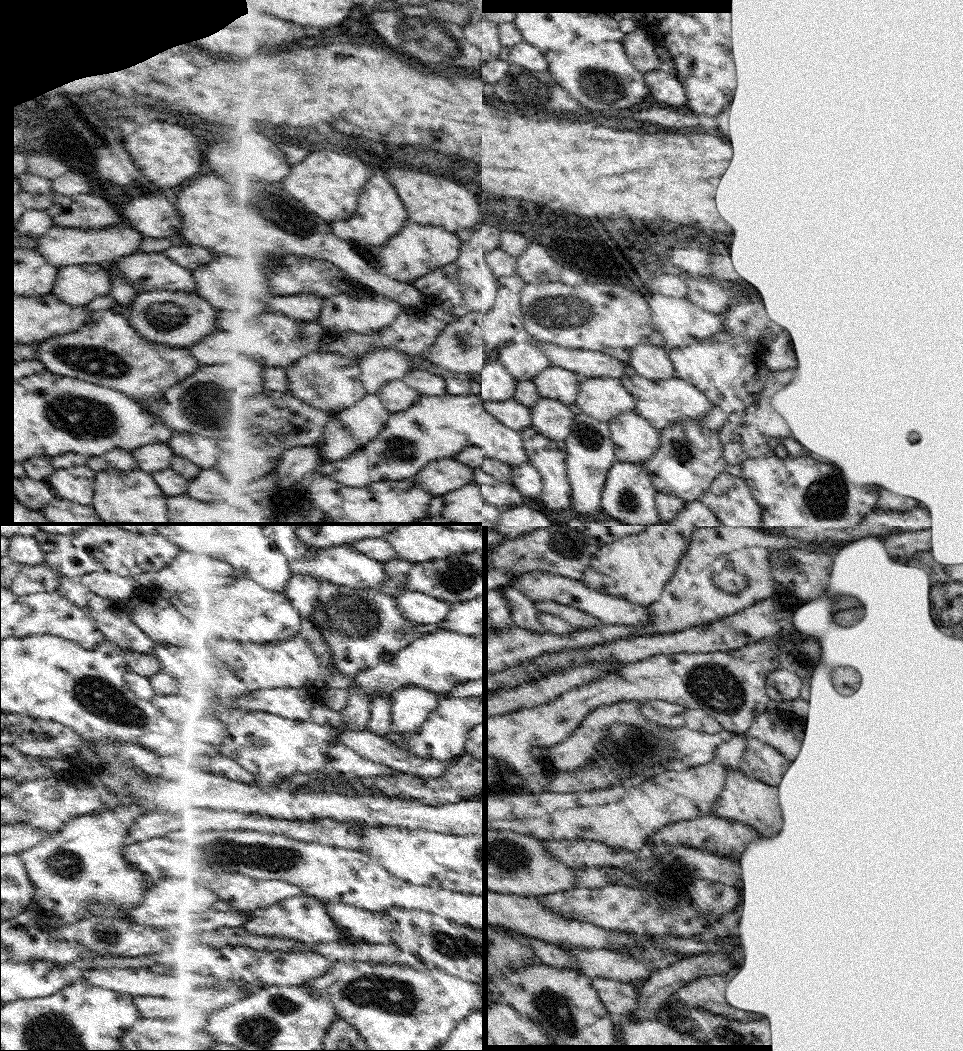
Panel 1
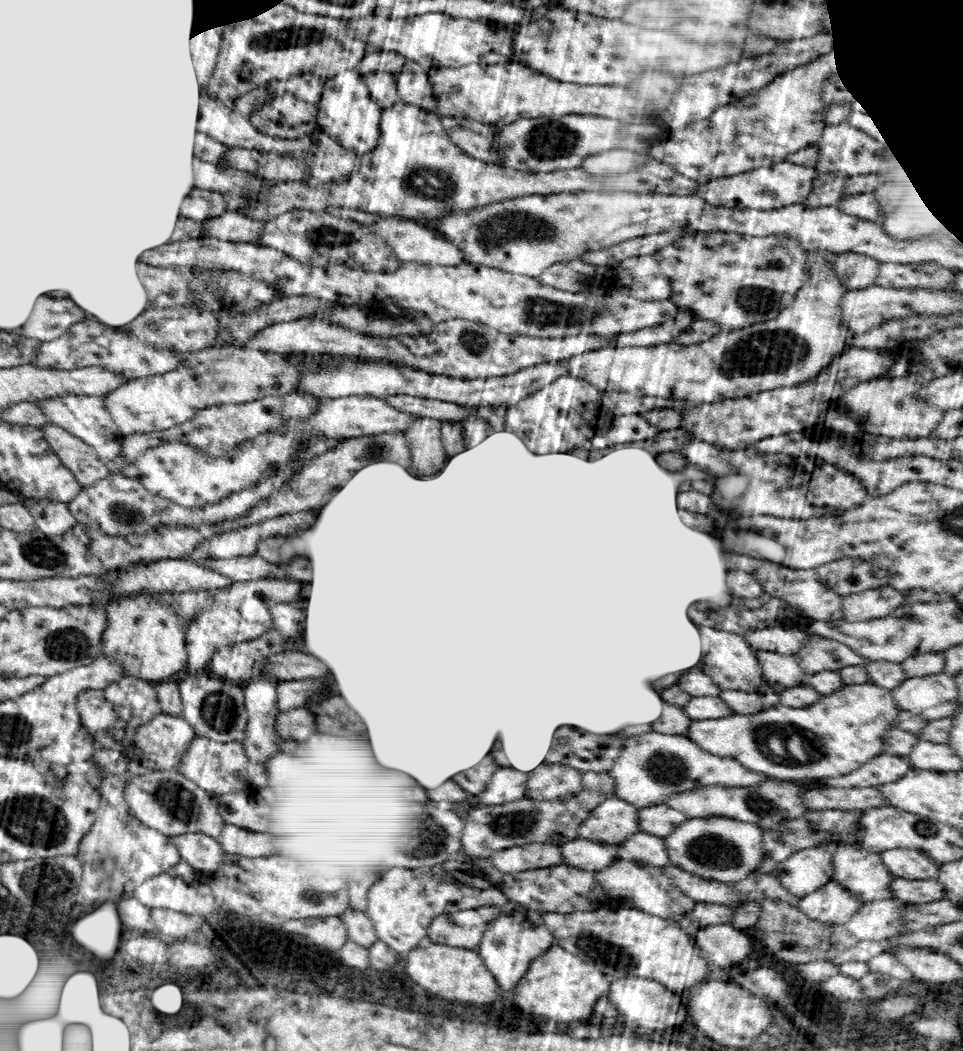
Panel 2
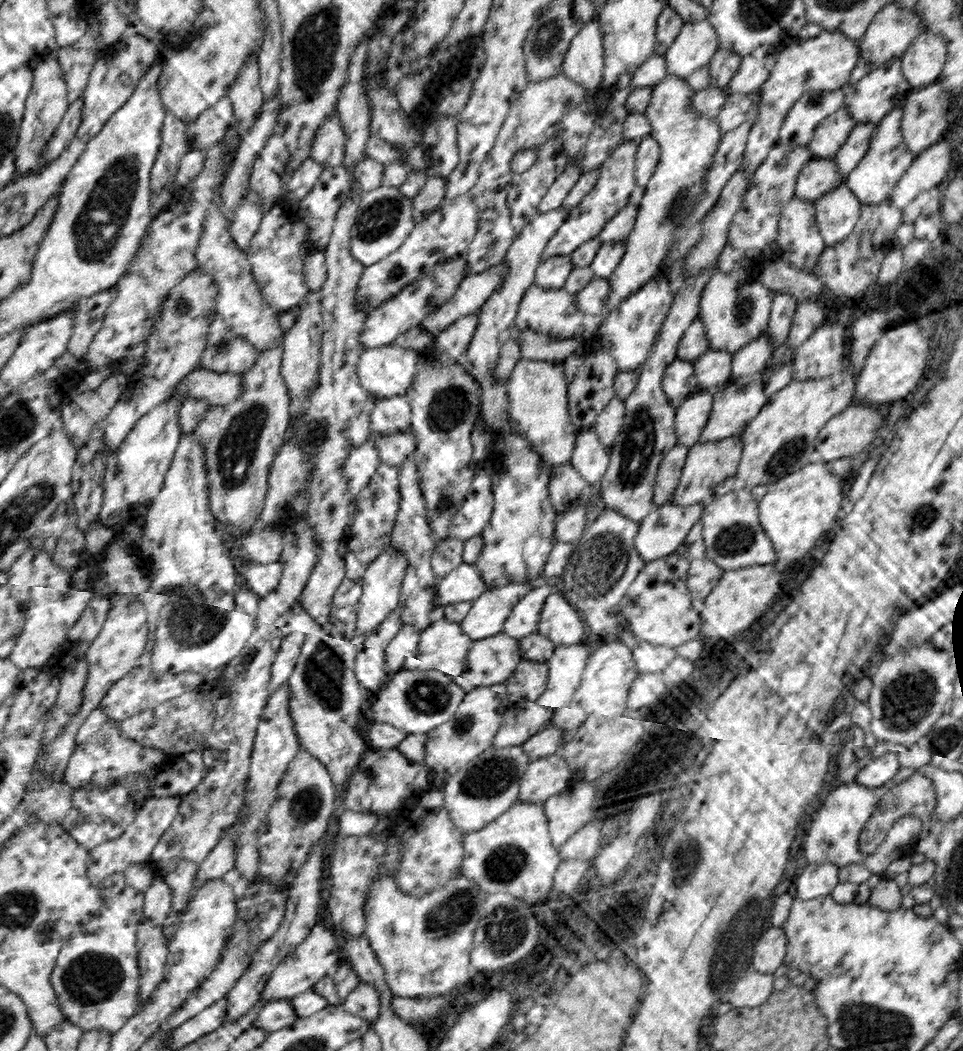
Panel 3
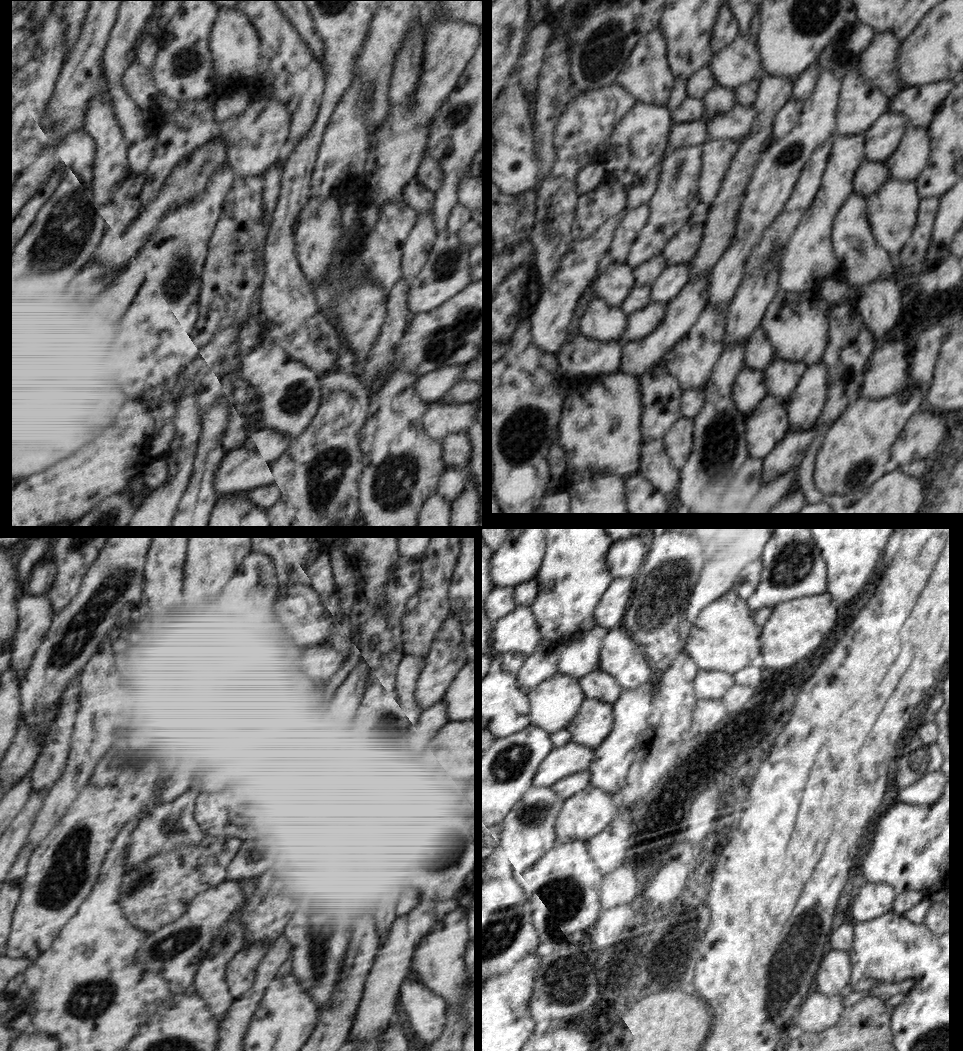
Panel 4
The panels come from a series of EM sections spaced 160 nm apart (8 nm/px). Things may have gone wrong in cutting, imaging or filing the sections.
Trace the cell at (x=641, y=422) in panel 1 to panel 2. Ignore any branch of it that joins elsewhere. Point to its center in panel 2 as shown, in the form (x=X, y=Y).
(x=216, y=769)

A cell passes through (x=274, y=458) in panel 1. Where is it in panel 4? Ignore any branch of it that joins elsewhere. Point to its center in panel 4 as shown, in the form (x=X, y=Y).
(x=600, y=322)

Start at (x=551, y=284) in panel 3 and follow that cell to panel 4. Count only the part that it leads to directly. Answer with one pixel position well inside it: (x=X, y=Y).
(x=613, y=287)

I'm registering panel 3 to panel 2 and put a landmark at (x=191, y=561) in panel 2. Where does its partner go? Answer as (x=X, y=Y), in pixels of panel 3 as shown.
(x=281, y=663)

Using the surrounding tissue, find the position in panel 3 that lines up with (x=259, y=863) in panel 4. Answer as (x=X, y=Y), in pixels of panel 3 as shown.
(x=192, y=782)

